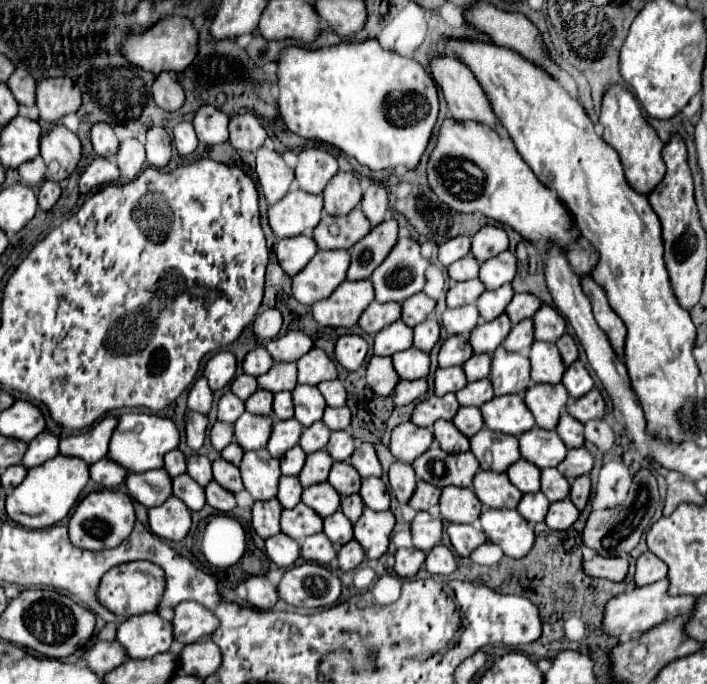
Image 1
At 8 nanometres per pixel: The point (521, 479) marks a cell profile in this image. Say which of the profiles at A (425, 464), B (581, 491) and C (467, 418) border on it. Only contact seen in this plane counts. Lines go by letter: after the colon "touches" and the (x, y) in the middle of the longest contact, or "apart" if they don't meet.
A: apart
B: apart
C: apart

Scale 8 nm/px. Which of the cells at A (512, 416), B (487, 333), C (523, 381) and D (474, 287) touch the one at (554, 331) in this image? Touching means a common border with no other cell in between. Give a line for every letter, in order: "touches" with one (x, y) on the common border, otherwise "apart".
A: apart
B: apart
C: apart
D: apart

